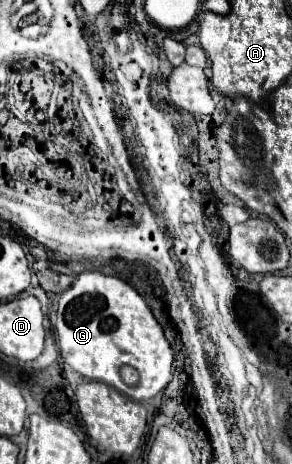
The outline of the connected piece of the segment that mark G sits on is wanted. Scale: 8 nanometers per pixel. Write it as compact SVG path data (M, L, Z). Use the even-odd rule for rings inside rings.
M81 273L59 297L55 337L63 361L77 373L91 381L103 381L135 401L153 399L173 379L173 351L161 325L145 299L129 283L117 277ZM121 365L131 365L139 371L141 381L137 387L127 387L121 381Z

